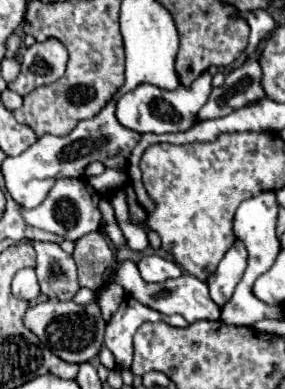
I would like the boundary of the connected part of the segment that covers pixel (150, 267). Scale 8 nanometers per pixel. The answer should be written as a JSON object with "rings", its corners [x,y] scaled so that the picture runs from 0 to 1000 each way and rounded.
{"rings":[[[512,656],[484,671],[484,692],[498,702],[505,722],[533,722],[533,728],[561,728],[604,712],[632,712],[639,692],[589,666],[568,666],[554,656]]]}

